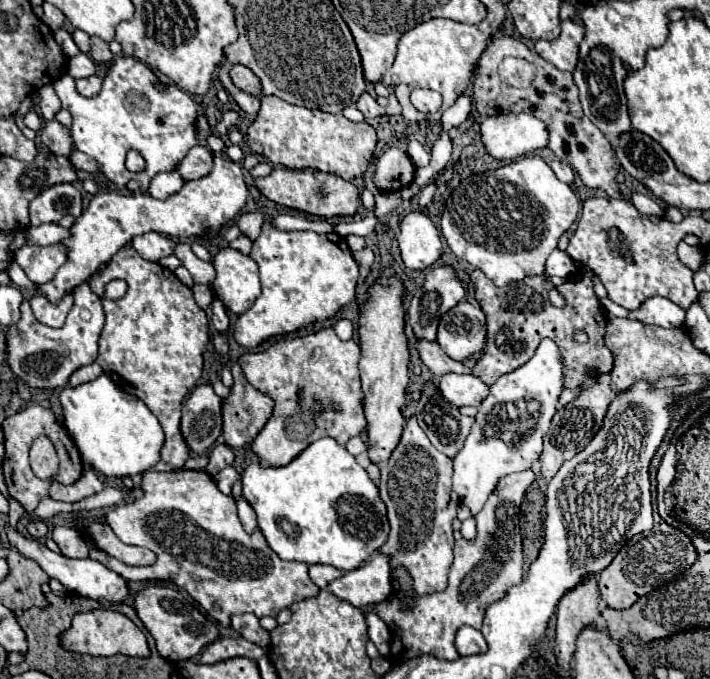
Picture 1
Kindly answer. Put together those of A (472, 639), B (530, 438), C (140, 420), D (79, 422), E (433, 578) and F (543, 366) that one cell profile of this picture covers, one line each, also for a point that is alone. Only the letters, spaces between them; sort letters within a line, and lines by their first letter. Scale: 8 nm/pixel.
A
B F
C D
E

